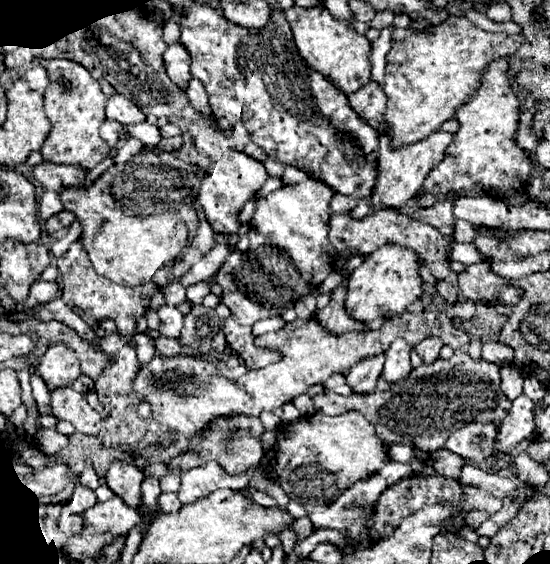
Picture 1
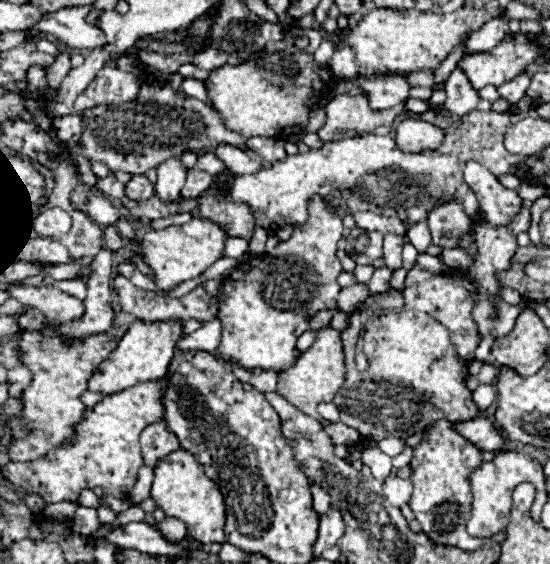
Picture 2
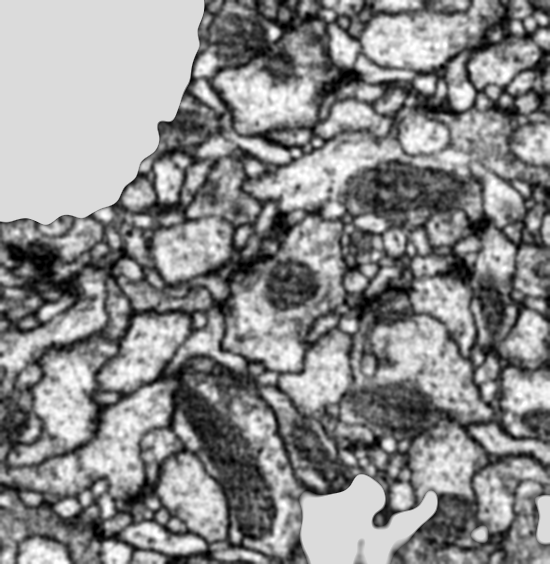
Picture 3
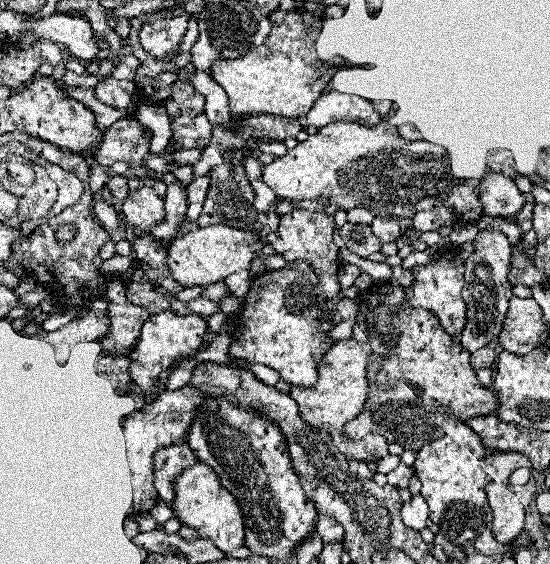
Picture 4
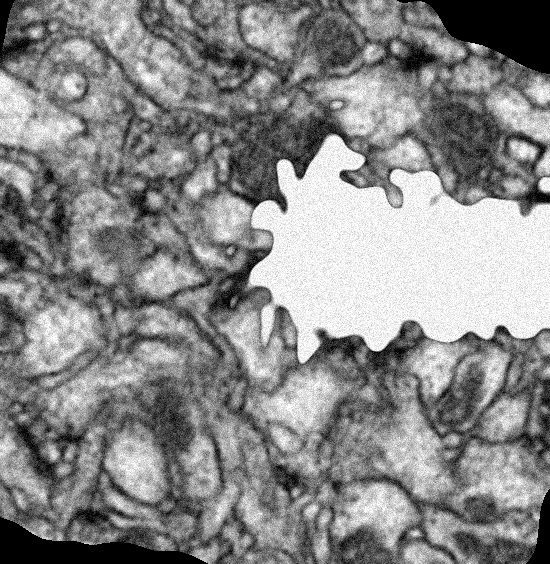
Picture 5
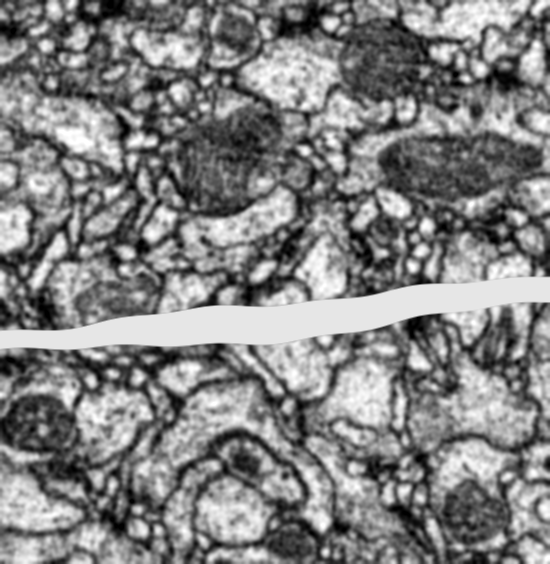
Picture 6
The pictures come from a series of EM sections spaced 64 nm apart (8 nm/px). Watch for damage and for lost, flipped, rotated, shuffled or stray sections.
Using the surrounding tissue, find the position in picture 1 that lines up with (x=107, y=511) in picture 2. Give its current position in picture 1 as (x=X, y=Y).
(x=407, y=20)

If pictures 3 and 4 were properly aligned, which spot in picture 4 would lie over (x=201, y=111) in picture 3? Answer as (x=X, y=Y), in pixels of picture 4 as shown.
(x=192, y=101)

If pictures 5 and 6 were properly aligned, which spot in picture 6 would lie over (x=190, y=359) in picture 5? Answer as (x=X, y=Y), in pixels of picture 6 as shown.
(x=236, y=399)

